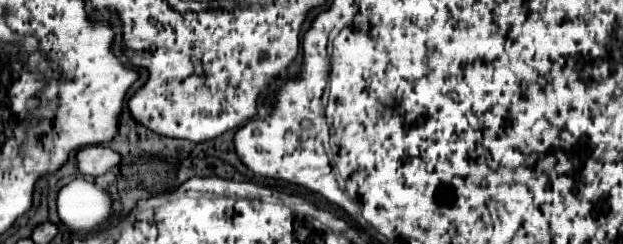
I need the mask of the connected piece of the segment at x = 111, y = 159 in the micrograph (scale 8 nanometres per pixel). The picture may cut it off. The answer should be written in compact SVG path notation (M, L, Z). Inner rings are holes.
M91 145L91 147L83 147L81 151L77 151L75 161L77 161L77 169L83 175L103 175L105 171L109 171L111 167L115 167L119 163L119 155L109 149L109 147L101 147L101 145Z

